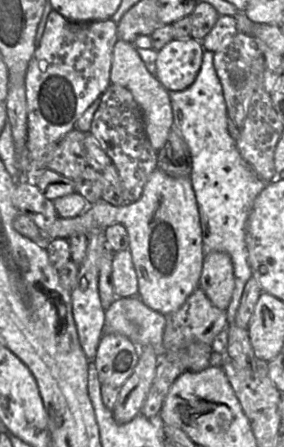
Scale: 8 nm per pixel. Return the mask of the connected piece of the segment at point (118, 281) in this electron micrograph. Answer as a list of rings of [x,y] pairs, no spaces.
[[[129,249],[113,254],[113,283],[116,297],[138,295],[138,279]]]

